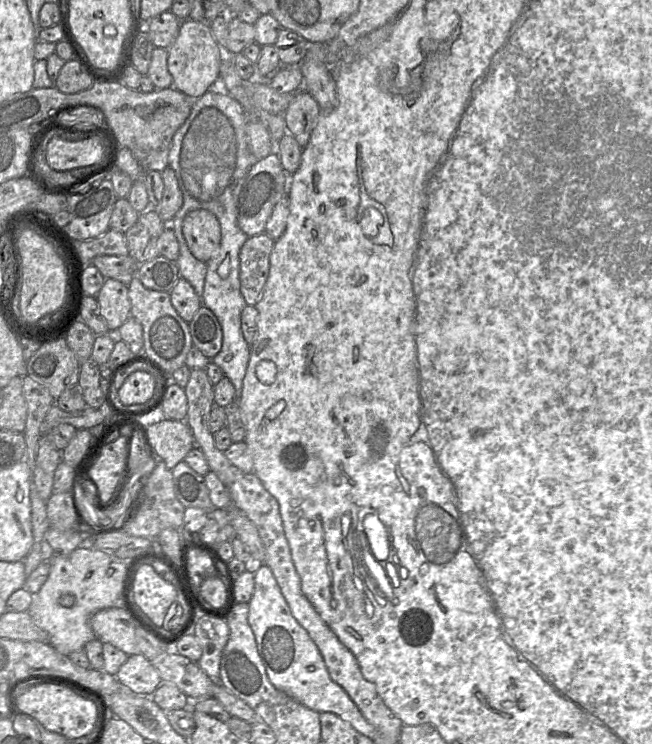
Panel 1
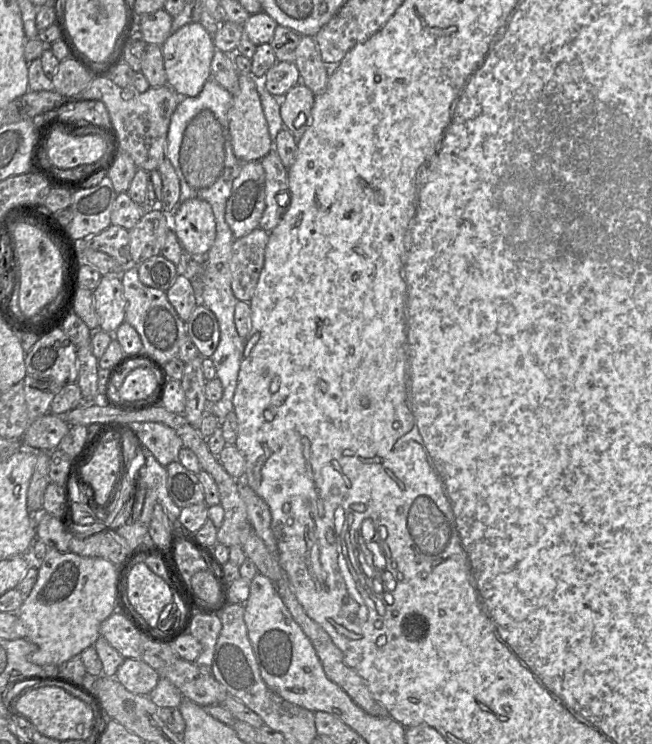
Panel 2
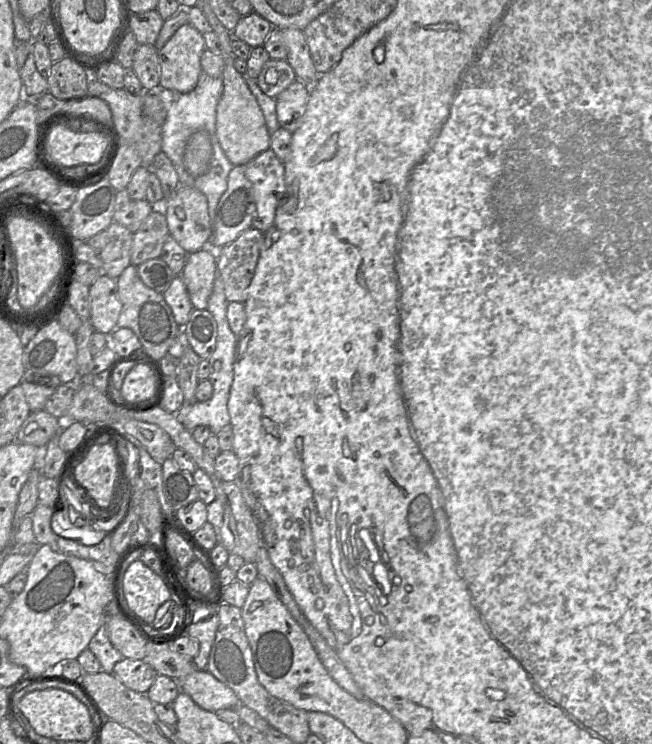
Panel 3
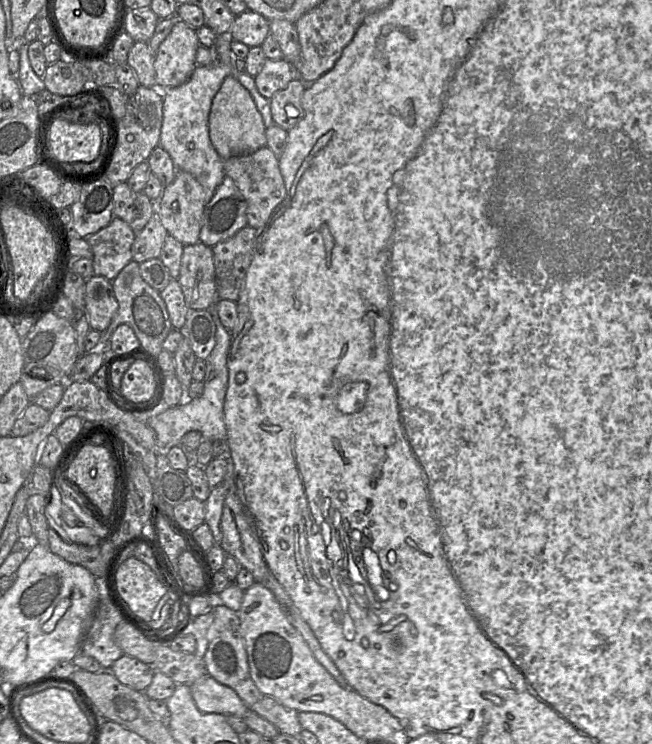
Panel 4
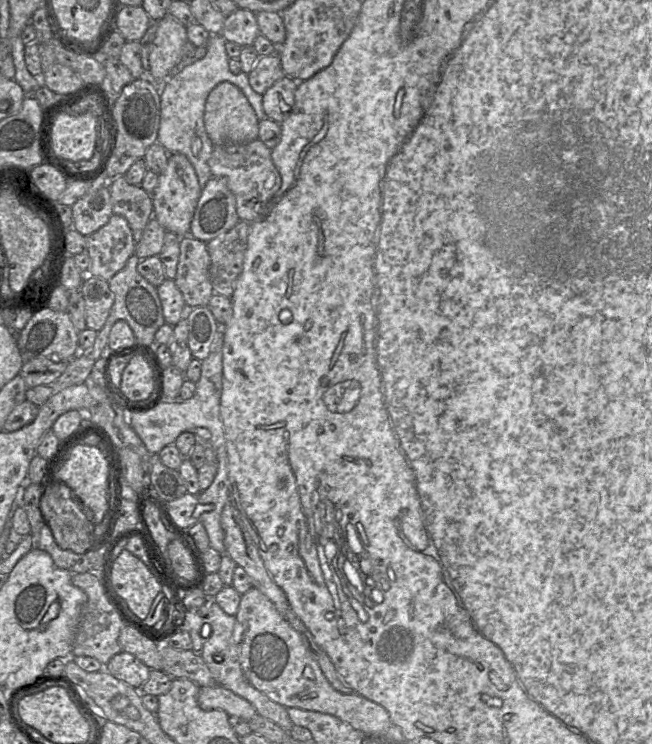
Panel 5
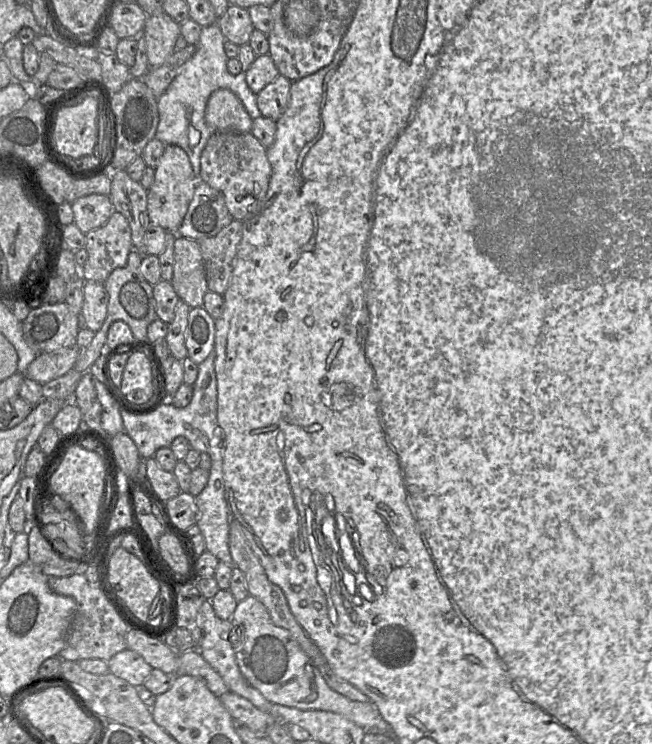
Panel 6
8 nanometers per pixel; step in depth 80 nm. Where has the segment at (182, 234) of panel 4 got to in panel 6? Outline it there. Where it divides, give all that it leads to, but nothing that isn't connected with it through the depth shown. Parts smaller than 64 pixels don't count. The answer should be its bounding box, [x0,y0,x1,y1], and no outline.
[147,145,198,232]

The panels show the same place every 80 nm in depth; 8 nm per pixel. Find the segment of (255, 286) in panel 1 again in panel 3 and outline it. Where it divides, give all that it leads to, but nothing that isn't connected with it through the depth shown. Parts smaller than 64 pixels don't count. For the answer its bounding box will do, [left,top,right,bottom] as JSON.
[216,228,264,303]

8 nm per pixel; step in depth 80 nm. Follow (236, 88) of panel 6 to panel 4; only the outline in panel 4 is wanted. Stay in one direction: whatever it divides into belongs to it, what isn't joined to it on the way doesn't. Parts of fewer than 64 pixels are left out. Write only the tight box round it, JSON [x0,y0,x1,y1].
[159,61,276,206]

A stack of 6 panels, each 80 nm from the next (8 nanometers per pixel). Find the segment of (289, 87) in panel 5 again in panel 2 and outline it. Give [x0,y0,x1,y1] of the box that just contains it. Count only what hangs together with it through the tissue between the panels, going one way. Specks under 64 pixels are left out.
[280,83,315,141]

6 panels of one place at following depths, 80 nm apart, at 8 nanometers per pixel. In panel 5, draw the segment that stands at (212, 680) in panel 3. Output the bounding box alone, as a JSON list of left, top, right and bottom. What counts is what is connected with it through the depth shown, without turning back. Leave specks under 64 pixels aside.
[197,685,257,721]

